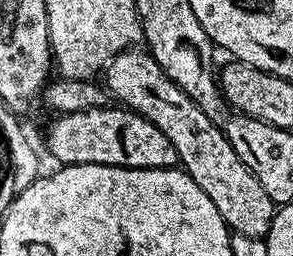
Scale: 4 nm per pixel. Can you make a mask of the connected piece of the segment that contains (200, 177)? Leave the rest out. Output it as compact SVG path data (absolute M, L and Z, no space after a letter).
M126 50L120 52L117 57L106 64L103 69L104 87L110 97L118 105L124 106L130 112L137 112L143 118L147 118L163 134L167 134L171 146L175 146L180 167L215 202L215 210L223 218L223 222L229 229L239 236L259 236L264 238L269 233L269 227L273 221L275 205L271 198L267 198L267 190L259 186L259 178L247 170L247 166L235 154L231 142L163 70L159 70L159 62L149 55L148 51Z

